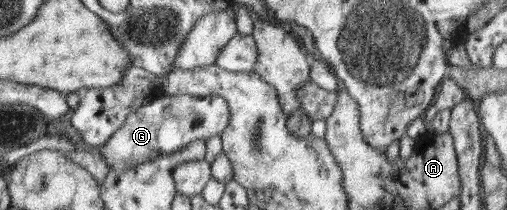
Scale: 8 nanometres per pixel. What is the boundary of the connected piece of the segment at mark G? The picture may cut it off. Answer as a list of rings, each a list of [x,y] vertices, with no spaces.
[[[217,94],[207,96],[161,95],[127,114],[125,121],[104,143],[102,154],[109,170],[131,170],[135,166],[183,149],[188,143],[221,135],[230,123],[229,103]]]

